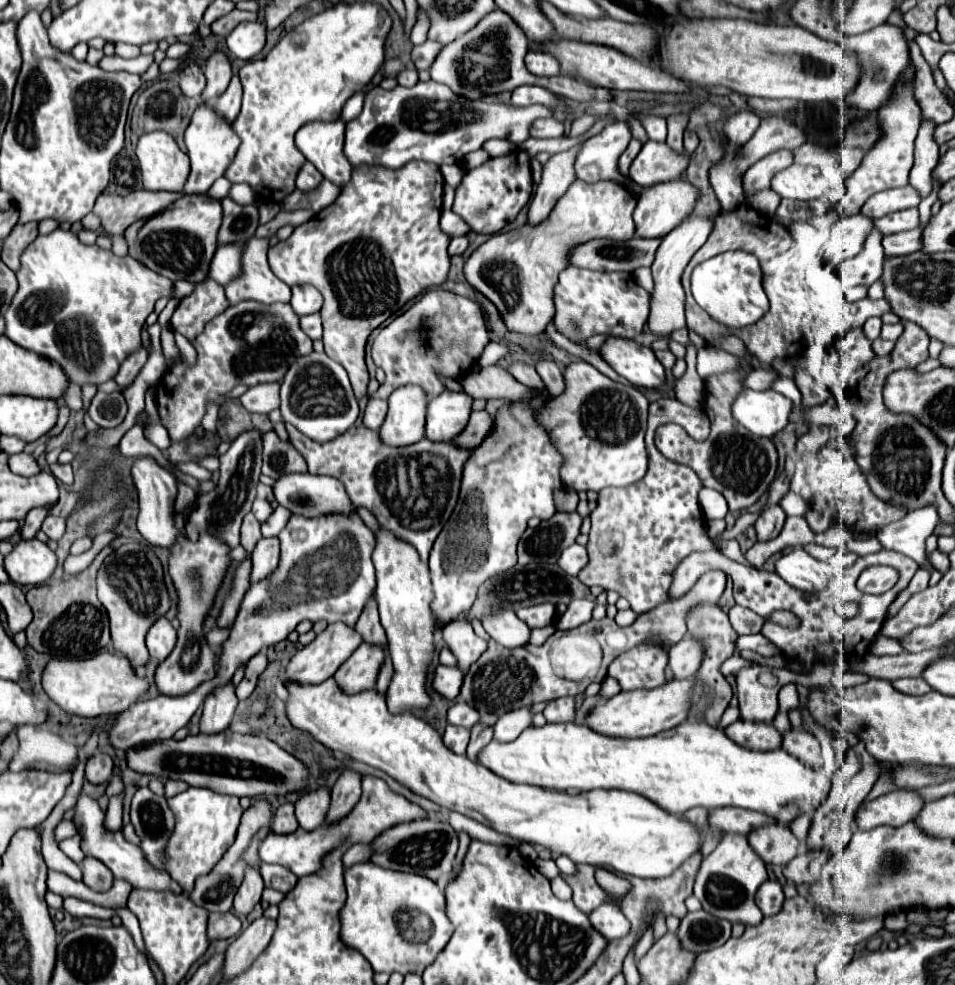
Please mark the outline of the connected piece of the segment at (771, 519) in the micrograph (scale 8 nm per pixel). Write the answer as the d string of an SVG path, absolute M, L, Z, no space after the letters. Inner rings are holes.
M774 506L774 508L768 508L760 514L760 518L756 520L754 528L756 528L756 536L758 540L772 540L780 534L782 526L784 526L784 520L786 520L786 514L780 506Z

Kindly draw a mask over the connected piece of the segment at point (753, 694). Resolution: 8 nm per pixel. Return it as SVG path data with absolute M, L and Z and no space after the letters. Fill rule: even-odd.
M752 666L736 674L736 694L740 702L742 720L772 722L778 712L778 690L784 684L812 686L812 674L794 674L784 668Z

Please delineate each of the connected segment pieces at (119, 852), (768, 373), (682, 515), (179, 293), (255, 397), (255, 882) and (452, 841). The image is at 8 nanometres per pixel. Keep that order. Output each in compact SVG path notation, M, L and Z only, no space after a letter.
M80 794L78 804L76 804L76 814L74 814L74 822L80 828L82 834L82 850L86 856L94 856L98 860L102 860L116 878L122 878L126 882L130 882L134 888L146 888L146 890L170 890L174 894L182 894L182 888L178 886L178 882L174 882L164 870L158 870L154 866L148 866L142 850L130 842L126 842L126 838L122 836L122 832L108 832L104 828L104 812L100 810L98 802L88 798L86 794Z
M754 370L754 372L750 372L748 374L748 378L744 380L744 386L748 386L748 388L754 388L754 390L768 390L768 388L772 388L772 382L778 378L778 374L776 374L776 370Z
M660 398L650 404L650 416L648 416L648 432L646 432L646 450L648 450L648 470L642 480L634 482L634 486L624 488L606 488L598 496L598 506L592 512L592 530L590 530L590 542L588 542L588 566L578 574L578 578L586 586L602 586L606 590L616 590L620 596L624 596L630 602L630 608L636 614L648 612L656 608L658 604L666 602L666 594L672 582L674 568L692 552L698 550L712 550L712 542L704 534L704 518L698 506L698 492L702 488L700 478L696 472L688 466L674 464L668 458L662 456L662 452L654 446L654 432L662 424L680 424L692 438L706 438L710 432L710 422L704 410L686 406L678 402L676 398Z
M178 280L174 282L174 294L176 299L182 299L185 296L190 295L194 290L195 284L188 282L187 280Z
M264 382L258 386L248 388L242 396L240 402L248 412L272 412L274 408L280 406L280 396L278 396L278 382Z
M248 868L246 876L244 876L244 882L240 884L240 888L236 892L236 898L234 898L234 912L238 916L250 914L252 908L260 902L262 890L264 890L264 882L260 878L260 872Z
M434 818L416 820L416 822L398 824L382 832L378 838L374 838L374 842L370 842L370 848L372 848L370 862L382 868L390 868L390 870L414 872L414 874L420 874L438 882L440 878L452 872L454 856L458 850L458 834L450 824L442 824Z

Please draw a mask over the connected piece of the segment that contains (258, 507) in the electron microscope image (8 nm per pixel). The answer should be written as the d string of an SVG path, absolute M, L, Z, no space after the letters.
M256 498L254 504L252 504L252 514L258 518L258 522L266 522L268 516L272 514L272 506L270 506L266 500Z

